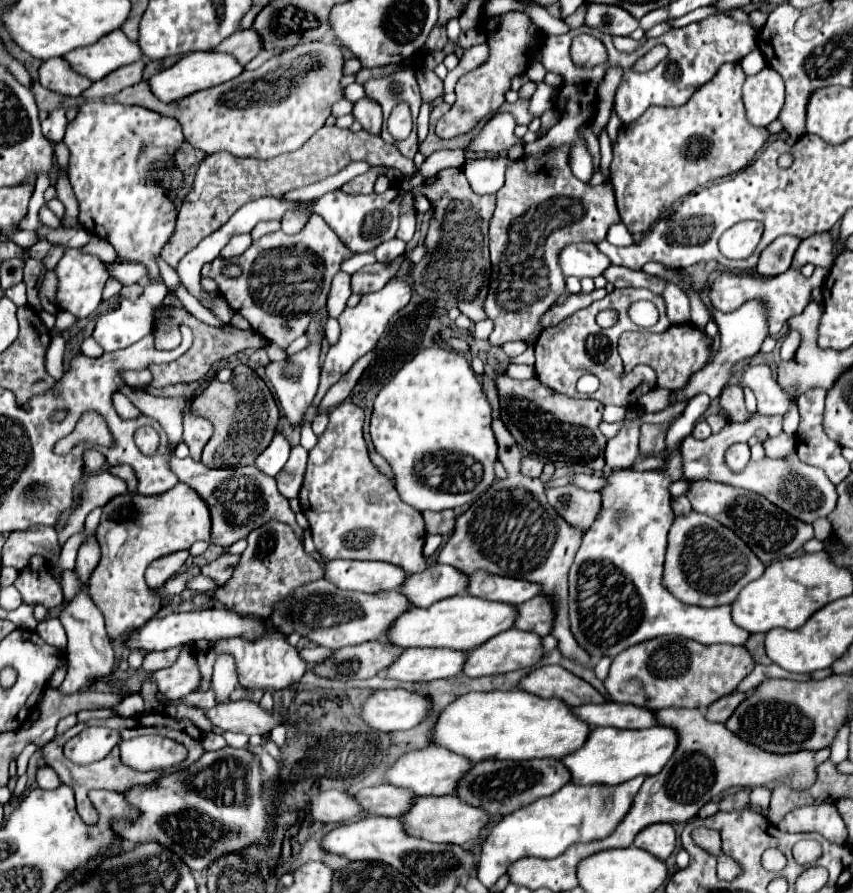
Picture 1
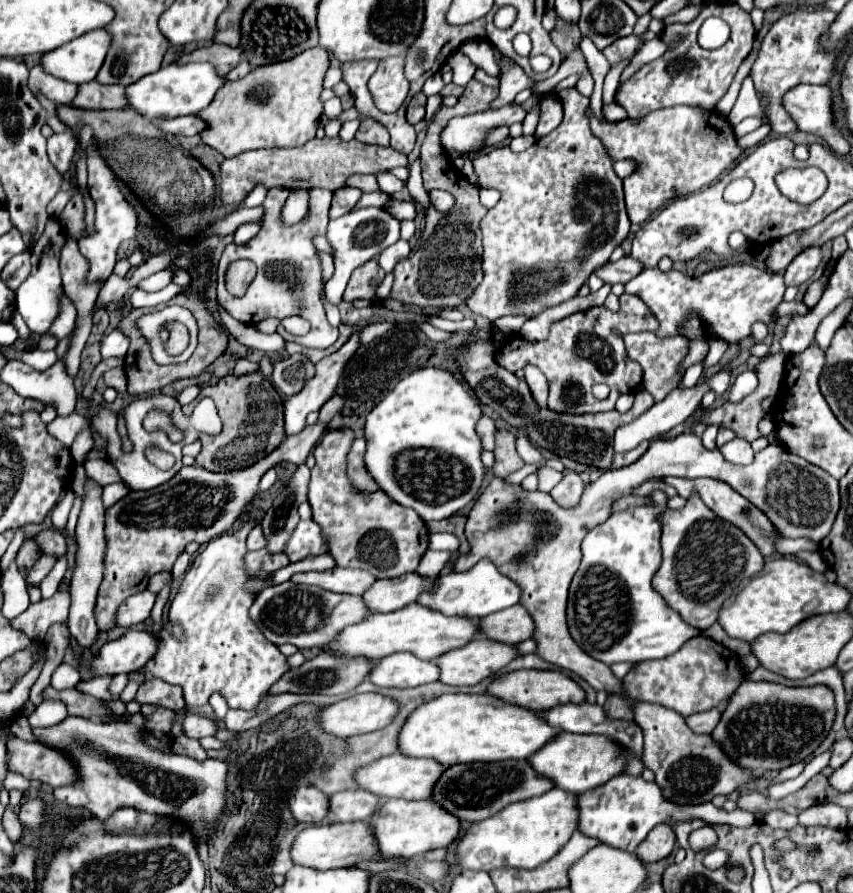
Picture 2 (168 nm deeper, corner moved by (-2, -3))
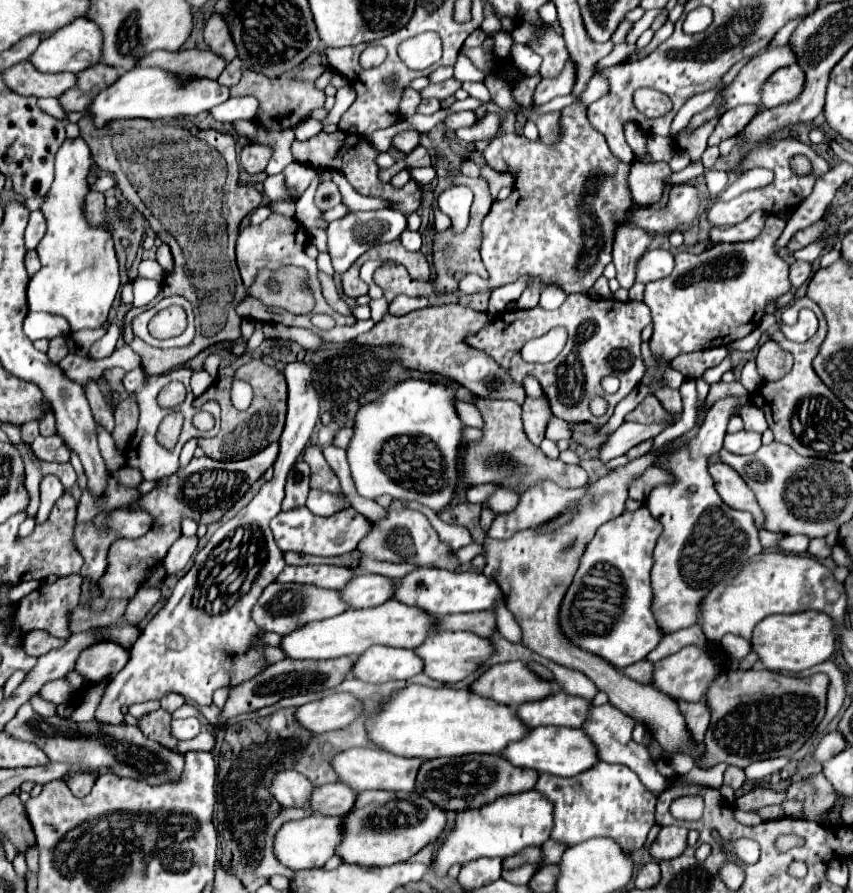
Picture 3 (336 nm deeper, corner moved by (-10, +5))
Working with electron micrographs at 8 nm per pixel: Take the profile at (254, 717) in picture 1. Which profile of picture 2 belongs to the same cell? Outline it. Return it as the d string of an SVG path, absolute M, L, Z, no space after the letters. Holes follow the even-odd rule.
M188 712L186 718L184 718L184 734L190 736L190 738L200 740L204 736L214 736L218 730L220 730L220 726L218 726L216 720L198 716L194 712Z

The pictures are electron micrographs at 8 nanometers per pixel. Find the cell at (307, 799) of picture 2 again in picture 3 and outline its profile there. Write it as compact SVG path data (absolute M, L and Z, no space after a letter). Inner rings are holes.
M294 770L278 772L268 788L282 806L304 806L310 800L314 786Z

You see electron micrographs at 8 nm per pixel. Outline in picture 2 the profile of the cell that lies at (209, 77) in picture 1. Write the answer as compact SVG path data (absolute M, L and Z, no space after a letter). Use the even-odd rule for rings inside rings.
M210 62L170 64L166 68L160 68L154 74L148 74L142 80L130 84L126 88L126 94L128 94L130 106L134 110L138 110L144 118L148 118L148 120L154 120L160 116L174 118L174 116L188 116L188 114L196 114L196 112L204 110L212 102L216 90L220 86L224 86L226 82L228 80L224 76L220 76L216 72L216 66Z

